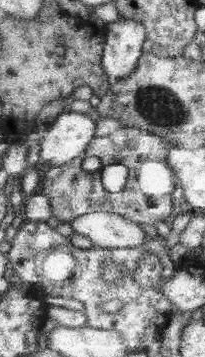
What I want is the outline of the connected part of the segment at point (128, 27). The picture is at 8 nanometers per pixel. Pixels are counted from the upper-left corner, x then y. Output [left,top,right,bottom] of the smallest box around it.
[103,17,147,81]

